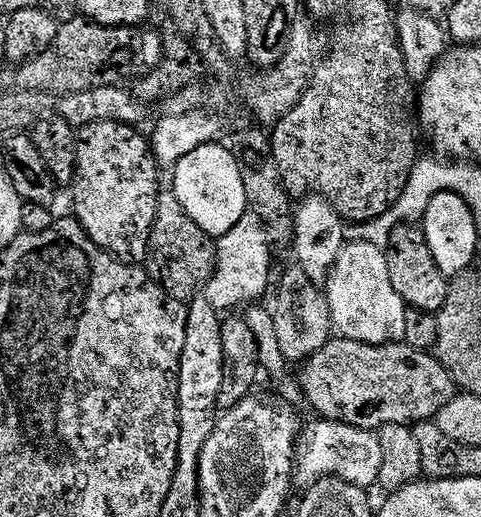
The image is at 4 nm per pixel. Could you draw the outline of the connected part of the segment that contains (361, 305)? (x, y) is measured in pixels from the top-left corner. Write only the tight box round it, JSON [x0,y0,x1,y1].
[326,242,407,345]

